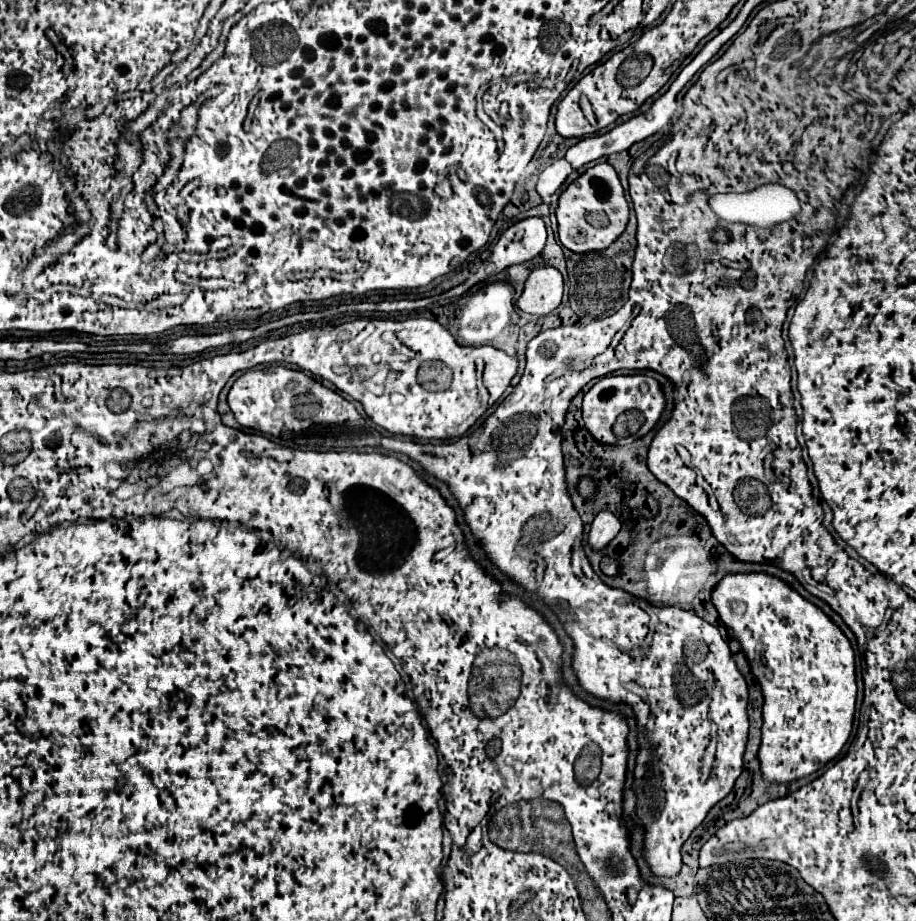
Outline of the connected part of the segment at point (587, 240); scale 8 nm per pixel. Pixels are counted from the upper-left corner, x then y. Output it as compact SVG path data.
M597 163L595 167L587 169L583 175L579 175L579 179L575 179L559 197L557 221L559 221L559 241L569 251L587 253L587 251L607 249L625 231L625 227L629 223L629 203L625 201L625 191L623 191L617 171L609 163Z

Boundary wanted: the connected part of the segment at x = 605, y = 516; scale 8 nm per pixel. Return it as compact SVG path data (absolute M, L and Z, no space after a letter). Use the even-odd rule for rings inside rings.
M601 511L601 513L595 517L593 525L591 525L589 545L591 545L593 549L597 549L597 551L605 549L607 543L619 533L619 529L621 529L619 519L617 519L611 511Z

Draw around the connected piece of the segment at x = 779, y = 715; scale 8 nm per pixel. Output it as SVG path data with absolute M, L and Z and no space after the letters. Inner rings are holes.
M763 573L727 575L713 589L713 605L721 621L735 631L751 671L763 689L763 741L759 749L763 777L775 783L789 783L817 773L839 755L853 727L857 683L855 653L849 639L821 609L805 601L783 581Z

